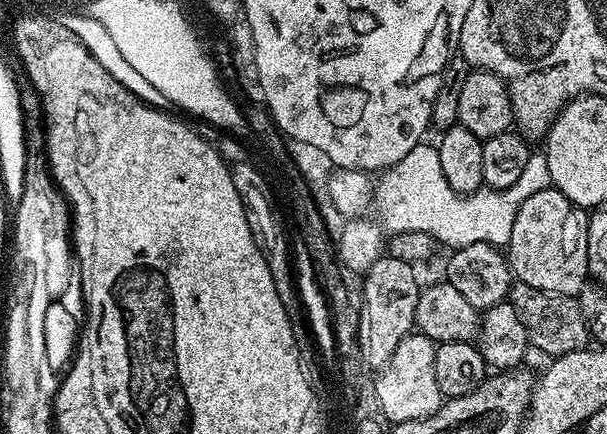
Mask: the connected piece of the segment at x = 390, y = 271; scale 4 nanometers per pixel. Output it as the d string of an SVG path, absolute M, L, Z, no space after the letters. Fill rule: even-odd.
M383 257L374 261L373 267L363 276L361 342L369 362L387 364L390 357L394 357L394 349L398 349L398 341L402 341L402 337L406 337L415 328L418 297L422 290L421 284L416 284L416 271L417 268L411 263Z

